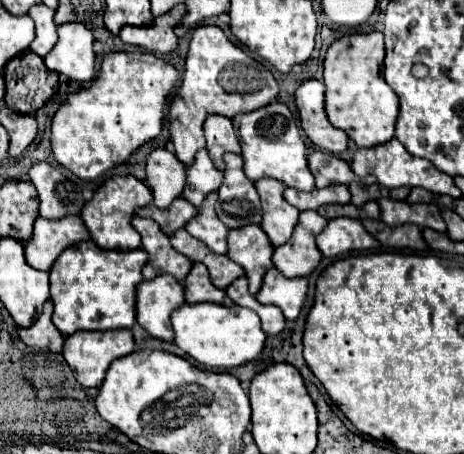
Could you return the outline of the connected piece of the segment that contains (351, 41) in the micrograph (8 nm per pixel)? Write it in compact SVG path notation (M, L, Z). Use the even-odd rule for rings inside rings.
M373 31L367 35L343 35L337 39L325 55L325 113L331 121L333 127L343 129L355 143L357 147L375 147L377 143L385 143L393 137L395 133L395 121L399 115L399 97L391 91L391 87L383 79L383 59L385 59L385 45L383 45L383 33Z

